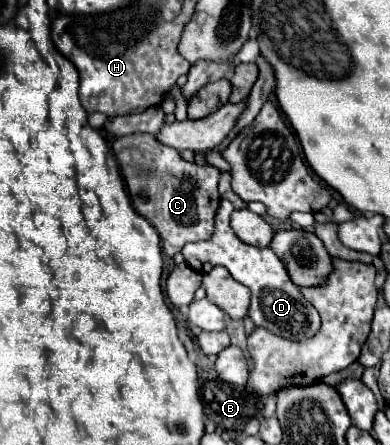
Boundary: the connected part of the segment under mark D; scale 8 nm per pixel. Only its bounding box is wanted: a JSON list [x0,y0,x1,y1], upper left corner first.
[182,200,320,340]

